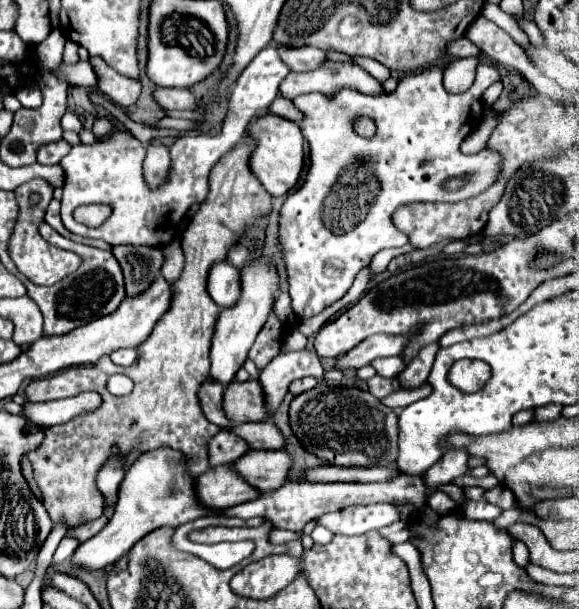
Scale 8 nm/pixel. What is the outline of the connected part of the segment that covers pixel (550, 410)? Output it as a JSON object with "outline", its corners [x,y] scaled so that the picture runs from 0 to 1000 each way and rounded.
{"outline":[[[945,663],[941,670],[927,670],[921,693],[938,693],[938,690],[959,690],[969,683],[969,667],[962,663]]]}

